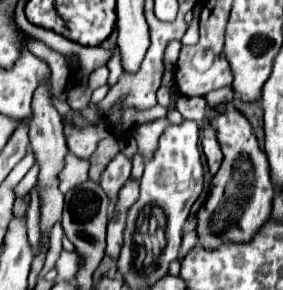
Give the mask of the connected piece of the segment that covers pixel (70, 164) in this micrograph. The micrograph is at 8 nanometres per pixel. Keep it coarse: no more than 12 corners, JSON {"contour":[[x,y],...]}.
{"contour":[[64,157],[58,173],[60,191],[67,193],[88,179],[88,161]]}

